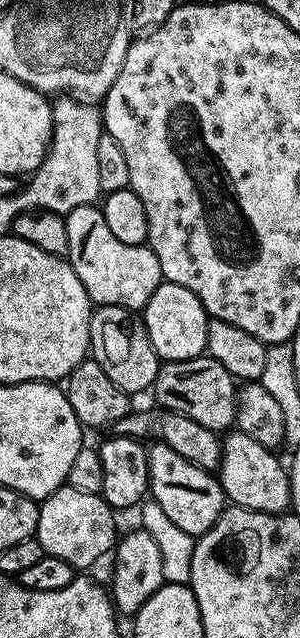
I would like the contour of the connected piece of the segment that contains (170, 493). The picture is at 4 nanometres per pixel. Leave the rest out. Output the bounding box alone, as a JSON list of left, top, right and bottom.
[148,441,227,536]

